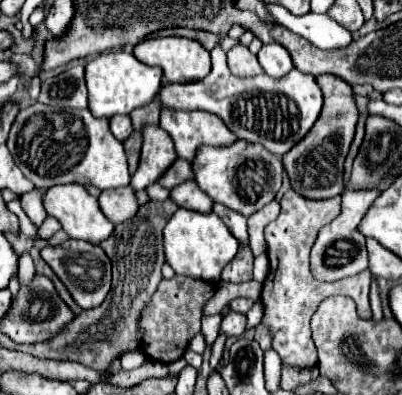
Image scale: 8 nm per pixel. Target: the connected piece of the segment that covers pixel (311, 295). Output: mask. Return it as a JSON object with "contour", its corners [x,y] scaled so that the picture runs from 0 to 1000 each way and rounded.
{"contour":[[[729,478],[699,499],[699,539],[684,559],[659,575],[659,610],[664,610],[664,651],[669,651],[669,696],[649,732],[649,767],[654,767],[654,808],[679,853],[679,884],[694,894],[709,924],[729,929],[779,929],[789,924],[789,884],[774,858],[769,813],[799,757],[818,742],[858,742],[888,767],[888,792],[903,808],[923,808],[918,777],[918,711],[923,691],[898,686],[888,696],[858,701],[848,711],[803,716],[774,696],[769,681],[769,635],[789,605],[799,575],[818,570],[848,534],[848,499],[808,504],[808,509],[774,509],[739,494]]]}

